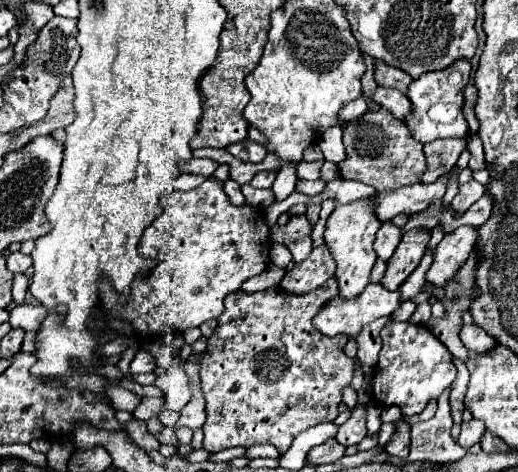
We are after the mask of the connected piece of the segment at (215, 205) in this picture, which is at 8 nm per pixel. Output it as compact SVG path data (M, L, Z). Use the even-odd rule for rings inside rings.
M207 178L203 186L189 190L189 192L173 192L171 204L151 222L151 228L155 228L157 240L157 252L161 254L161 262L157 268L149 272L147 278L137 276L131 282L131 294L121 306L121 296L113 290L109 282L103 282L103 276L97 280L99 284L99 296L103 298L105 308L111 312L115 320L125 320L133 326L133 332L139 336L151 336L161 332L183 332L187 328L197 328L205 320L219 318L223 312L223 298L231 292L237 292L245 280L251 276L261 274L269 266L269 226L265 218L249 206L233 206L223 192L223 186Z

